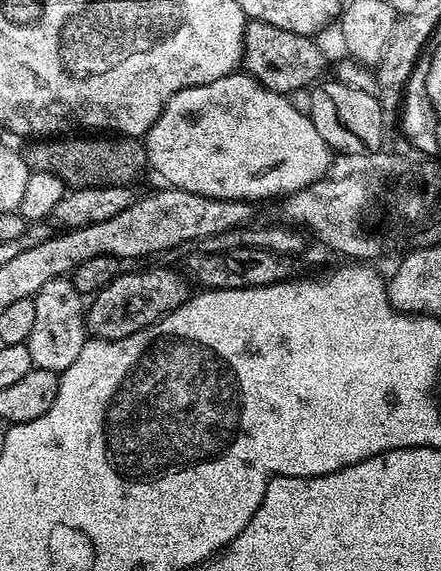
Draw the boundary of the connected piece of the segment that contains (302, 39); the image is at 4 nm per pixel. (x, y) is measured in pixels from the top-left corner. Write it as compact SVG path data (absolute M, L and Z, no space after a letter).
M248 19L247 25L243 27L242 67L248 76L261 81L266 88L274 92L290 94L299 89L310 89L324 75L324 73L322 74L323 52L314 44L315 42L312 37L281 30L281 26L273 26L264 20Z

